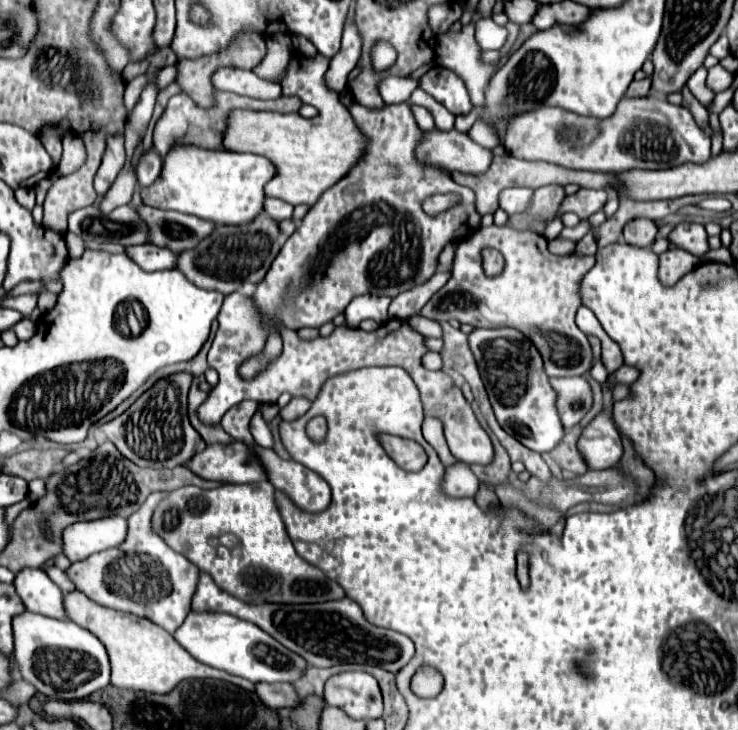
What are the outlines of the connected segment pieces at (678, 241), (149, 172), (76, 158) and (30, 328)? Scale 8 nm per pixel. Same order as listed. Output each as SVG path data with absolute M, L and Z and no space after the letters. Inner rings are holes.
M683 222L683 224L679 224L669 234L669 240L675 246L679 246L679 248L691 252L691 254L695 254L697 258L703 258L711 250L703 224L695 224L695 222Z
M153 150L143 154L139 160L139 166L137 166L137 180L139 180L141 188L151 186L159 178L161 168L163 168L163 160Z
M69 131L67 136L62 139L62 157L59 160L57 170L55 170L57 176L69 176L69 174L77 172L81 164L85 164L85 146L82 139L75 135L72 131Z
M23 318L21 322L17 322L13 328L11 328L15 334L17 334L17 338L19 340L29 340L33 334L35 334L35 324L31 322L31 320L27 320L27 318Z

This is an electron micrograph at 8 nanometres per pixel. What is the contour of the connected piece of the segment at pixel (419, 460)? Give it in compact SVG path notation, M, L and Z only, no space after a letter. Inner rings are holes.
M377 434L383 450L397 462L397 466L401 466L403 470L409 472L417 472L425 466L427 462L427 454L425 450L409 440L409 438L401 438L401 436L391 436L391 434Z

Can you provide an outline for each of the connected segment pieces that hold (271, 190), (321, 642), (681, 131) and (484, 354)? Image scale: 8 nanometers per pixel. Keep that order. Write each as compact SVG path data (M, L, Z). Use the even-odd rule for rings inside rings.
M293 54L285 78L281 80L285 96L299 96L305 104L319 110L315 118L301 118L299 114L273 114L273 112L243 112L233 110L229 126L223 138L227 150L253 152L267 156L277 166L277 176L265 186L267 196L281 198L293 206L305 204L313 206L319 196L335 186L347 172L365 156L369 140L357 128L349 110L341 104L339 94L335 94L325 84L325 72L329 70L329 60L321 54L315 58Z
M199 572L191 612L227 612L239 616L241 620L249 620L279 640L285 648L303 656L309 666L327 668L343 662L359 662L375 664L389 672L399 672L415 654L415 646L407 636L369 624L361 606L351 598L321 604L247 604L219 590L207 572Z
M655 94L645 98L623 98L617 112L607 120L585 118L557 106L543 106L523 112L507 122L505 148L511 156L521 160L543 160L569 170L595 170L613 174L629 170L667 170L687 162L705 164L711 158L711 138L697 126L693 114L685 106L675 106Z
M477 328L469 334L469 346L473 348L475 360L479 364L481 378L485 382L491 406L495 410L495 416L505 432L509 432L513 438L517 438L523 446L529 450L535 450L539 454L553 450L565 436L565 428L559 420L557 412L557 394L553 392L549 384L549 376L543 366L541 352L535 348L535 344L517 328Z

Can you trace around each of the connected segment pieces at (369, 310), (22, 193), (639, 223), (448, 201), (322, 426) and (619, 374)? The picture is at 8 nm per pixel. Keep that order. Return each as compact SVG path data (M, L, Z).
M357 296L355 300L351 300L351 304L345 308L345 324L351 328L357 328L361 324L361 320L375 320L379 324L385 324L389 320L387 308L389 308L391 298L381 298L381 296Z
M19 188L19 190L15 190L15 196L21 206L25 206L27 210L33 210L33 206L35 206L35 190L33 188Z
M637 218L637 220L631 220L625 230L623 230L623 236L625 236L625 242L631 244L631 246L639 246L639 248L647 248L655 242L657 238L657 224L653 220L647 220L647 218Z
M435 194L435 196L431 196L431 198L427 198L427 200L423 200L423 210L427 212L427 214L439 214L439 212L443 212L443 208L447 210L451 204L455 202L455 198L453 196L439 196L439 194Z
M315 416L309 424L307 424L307 434L313 438L313 440L324 440L327 432L327 423L323 416Z
M621 366L613 376L615 382L623 382L623 384L633 384L637 378L639 378L639 370L633 366Z

